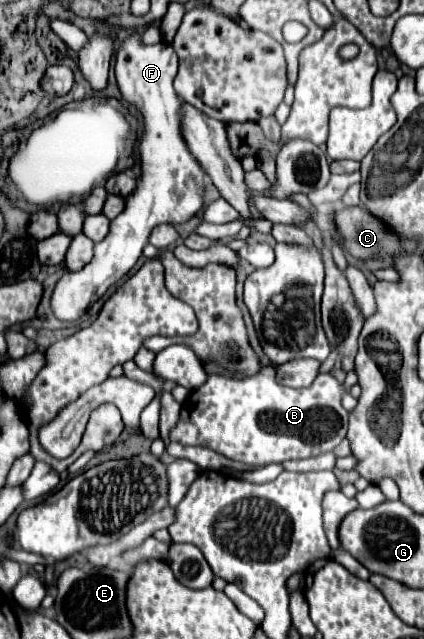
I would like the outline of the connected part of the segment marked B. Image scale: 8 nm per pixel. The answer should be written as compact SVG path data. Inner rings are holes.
M273 365L263 367L249 377L225 377L211 373L207 381L190 394L187 405L181 409L179 423L171 431L171 441L183 445L209 447L231 461L263 467L269 463L283 463L289 459L305 459L335 449L347 435L347 411L341 405L345 385L331 373L321 373L311 389L293 389L277 383L277 369Z

